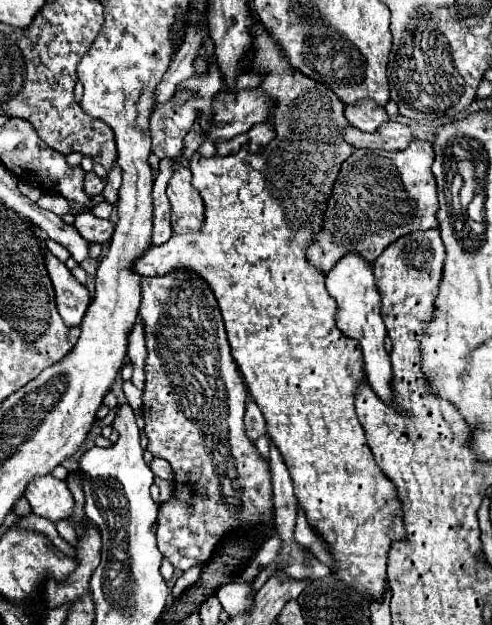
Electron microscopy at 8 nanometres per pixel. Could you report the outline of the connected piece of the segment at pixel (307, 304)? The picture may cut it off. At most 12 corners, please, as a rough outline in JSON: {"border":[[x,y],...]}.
{"border":[[259,21],[261,155],[193,153],[203,227],[133,263],[213,287],[331,573],[405,539],[355,413],[361,349],[305,259],[345,105]]}

